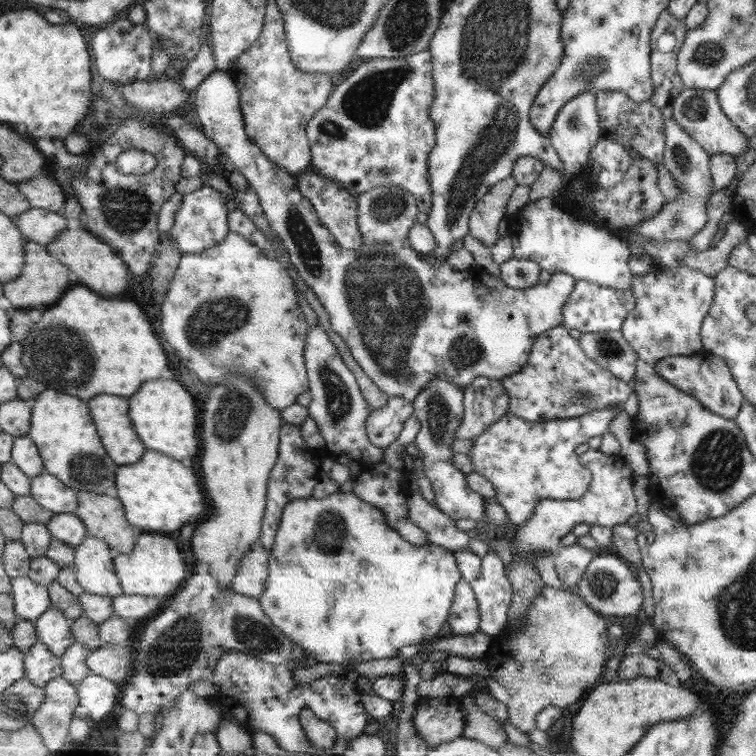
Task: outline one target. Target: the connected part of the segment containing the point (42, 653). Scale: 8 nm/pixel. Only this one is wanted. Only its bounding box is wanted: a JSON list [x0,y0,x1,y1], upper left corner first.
[24,641,62,688]

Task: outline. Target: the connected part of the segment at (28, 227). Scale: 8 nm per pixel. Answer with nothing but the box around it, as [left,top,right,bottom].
[11,208,67,245]

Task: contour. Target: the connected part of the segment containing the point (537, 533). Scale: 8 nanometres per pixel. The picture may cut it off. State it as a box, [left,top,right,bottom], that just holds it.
[505,449,636,630]

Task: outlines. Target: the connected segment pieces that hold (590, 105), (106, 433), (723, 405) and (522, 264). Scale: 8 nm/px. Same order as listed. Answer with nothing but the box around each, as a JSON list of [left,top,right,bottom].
[[548,90,602,174],[88,395,148,465],[654,350,746,421],[499,258,541,288]]

